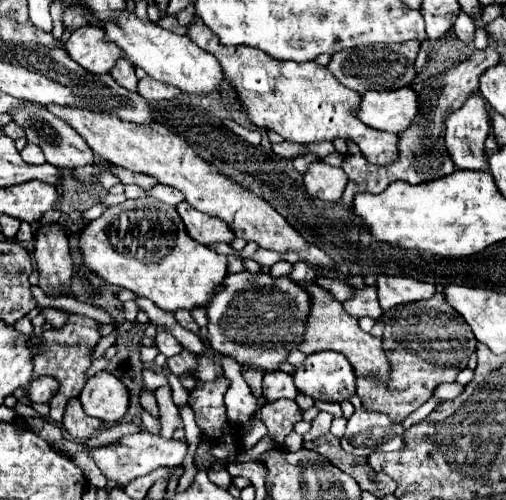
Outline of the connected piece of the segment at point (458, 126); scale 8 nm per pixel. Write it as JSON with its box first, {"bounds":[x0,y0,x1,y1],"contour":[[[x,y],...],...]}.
{"bounds":[446,93,488,171],"contour":[[[474,93],[446,119],[446,149],[458,169],[488,171],[488,155],[484,149],[486,137],[488,115],[484,111],[484,97]]]}

